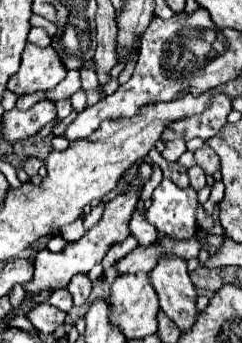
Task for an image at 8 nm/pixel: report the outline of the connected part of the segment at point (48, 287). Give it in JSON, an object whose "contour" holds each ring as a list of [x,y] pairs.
{"contour":[[[133,189],[129,193],[123,193],[119,197],[115,197],[113,201],[109,201],[105,205],[105,213],[103,217],[99,219],[99,223],[89,229],[79,241],[73,241],[69,243],[67,247],[63,247],[63,251],[59,253],[51,253],[49,249],[41,249],[35,257],[35,273],[33,273],[33,279],[23,285],[23,289],[27,291],[27,295],[39,295],[41,291],[59,291],[59,289],[67,289],[69,281],[73,275],[79,275],[79,273],[89,273],[93,269],[93,265],[97,265],[105,253],[109,251],[111,245],[123,241],[125,237],[129,237],[129,227],[127,227],[127,221],[133,213],[133,209],[137,207],[137,201],[139,201],[139,193],[135,193]]]}

